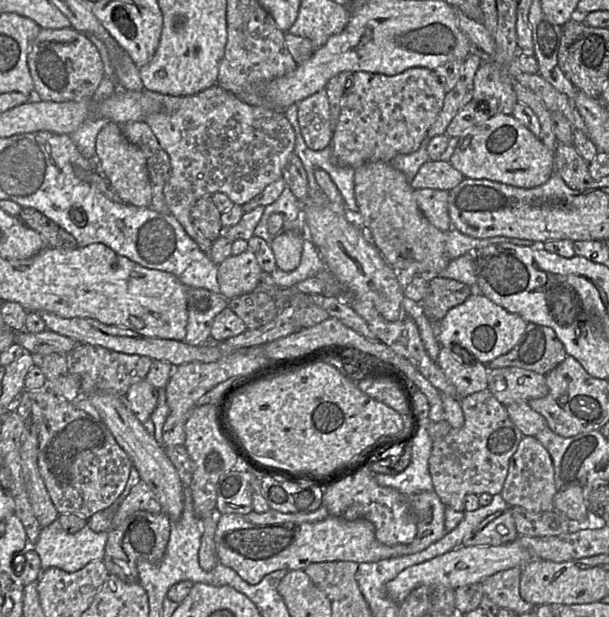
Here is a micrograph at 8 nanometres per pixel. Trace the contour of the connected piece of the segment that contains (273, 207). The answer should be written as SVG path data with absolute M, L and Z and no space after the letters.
M287 186L274 203L265 207L260 221L267 221L274 213L281 213L284 215L283 231L288 231L289 228L303 228L306 223L306 216L302 203L298 201Z

